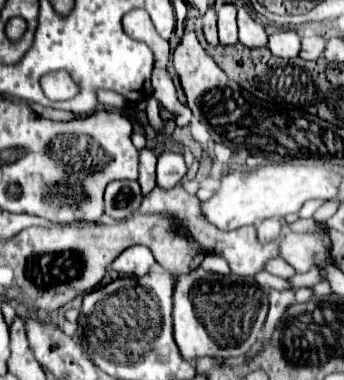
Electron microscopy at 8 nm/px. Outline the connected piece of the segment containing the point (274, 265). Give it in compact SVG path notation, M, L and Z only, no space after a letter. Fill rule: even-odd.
M281 257L277 259L271 259L267 265L265 265L265 271L277 275L277 277L283 277L283 279L291 279L295 275L295 269Z

